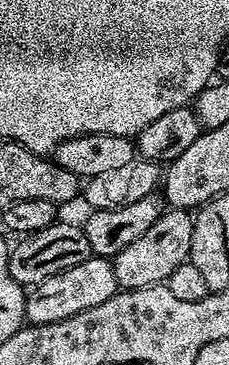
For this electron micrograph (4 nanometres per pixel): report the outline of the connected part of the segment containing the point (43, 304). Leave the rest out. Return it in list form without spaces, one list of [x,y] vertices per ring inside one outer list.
[[[88,257],[61,273],[53,273],[53,277],[45,277],[45,281],[36,283],[30,288],[26,292],[25,319],[31,325],[65,321],[65,317],[85,313],[85,309],[93,309],[93,305],[101,305],[101,301],[109,301],[109,297],[113,297],[118,290],[120,288],[117,285],[117,273],[113,273],[111,259]]]

